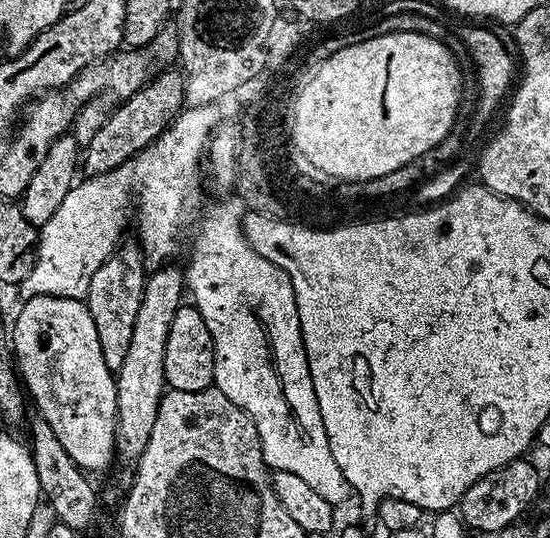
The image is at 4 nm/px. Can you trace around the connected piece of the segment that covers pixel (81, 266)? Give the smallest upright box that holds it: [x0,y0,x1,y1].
[16,103,219,300]

